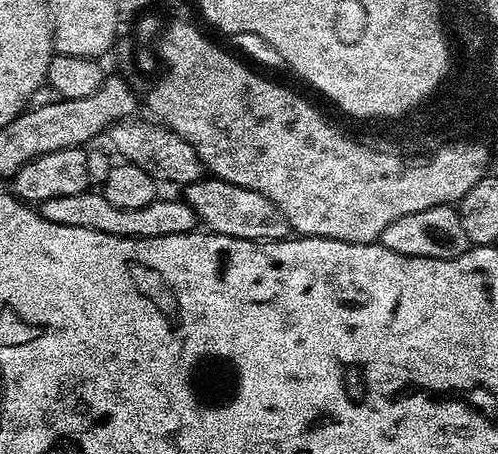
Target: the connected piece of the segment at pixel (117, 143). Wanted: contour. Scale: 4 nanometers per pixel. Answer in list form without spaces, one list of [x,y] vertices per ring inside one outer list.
[[[132,116],[112,124],[105,134],[105,138],[111,141],[110,149],[116,155],[119,153],[118,157],[122,161],[141,168],[141,172],[149,172],[149,176],[159,184],[172,182],[176,188],[182,188],[204,177],[203,161],[199,159],[197,152],[193,152],[193,144],[189,144],[189,140],[177,136],[172,130],[154,121],[146,121],[142,122],[139,116]]]

